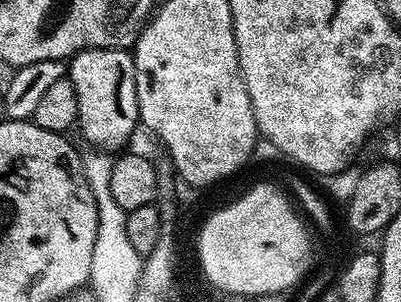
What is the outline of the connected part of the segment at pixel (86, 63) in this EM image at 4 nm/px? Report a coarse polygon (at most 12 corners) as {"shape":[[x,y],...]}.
{"shape":[[79,51],[78,131],[119,152],[140,123],[132,55]]}

